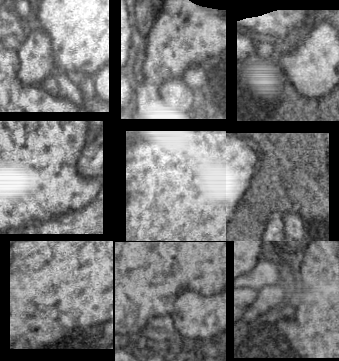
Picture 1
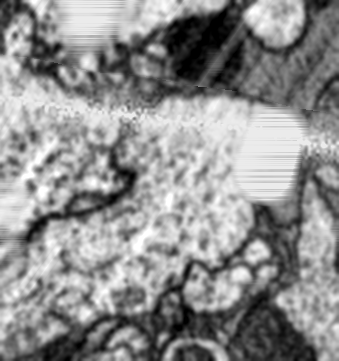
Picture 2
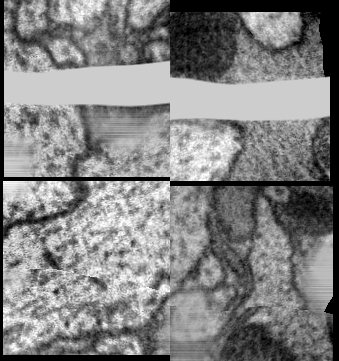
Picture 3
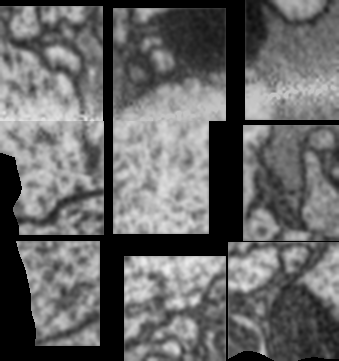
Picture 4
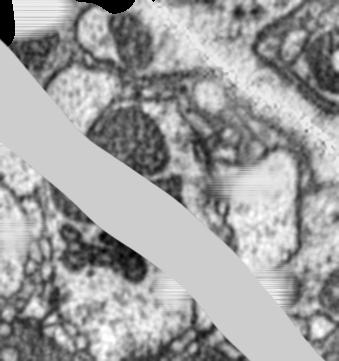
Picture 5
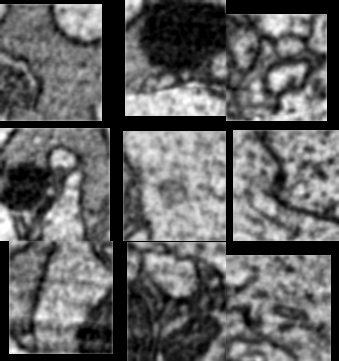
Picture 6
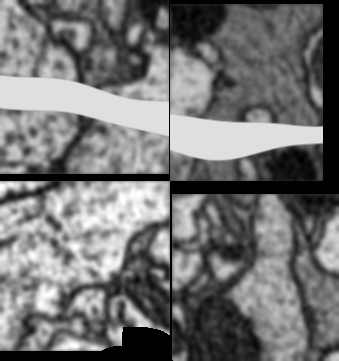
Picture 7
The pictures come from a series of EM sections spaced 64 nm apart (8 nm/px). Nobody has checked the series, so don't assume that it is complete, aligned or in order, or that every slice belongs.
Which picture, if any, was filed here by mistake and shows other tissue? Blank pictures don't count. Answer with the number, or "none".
5

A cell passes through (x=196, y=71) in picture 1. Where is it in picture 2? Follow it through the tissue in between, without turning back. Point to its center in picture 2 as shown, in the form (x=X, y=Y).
(x=158, y=50)

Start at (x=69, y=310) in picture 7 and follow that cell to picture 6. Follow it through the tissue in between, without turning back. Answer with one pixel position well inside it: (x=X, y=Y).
(x=226, y=325)

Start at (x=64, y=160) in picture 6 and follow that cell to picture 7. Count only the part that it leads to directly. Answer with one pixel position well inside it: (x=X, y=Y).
(x=256, y=117)

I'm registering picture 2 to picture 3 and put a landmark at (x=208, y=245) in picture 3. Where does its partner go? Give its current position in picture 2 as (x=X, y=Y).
(x=251, y=228)

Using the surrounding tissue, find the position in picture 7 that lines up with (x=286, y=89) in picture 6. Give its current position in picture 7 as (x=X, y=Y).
(x=70, y=46)

